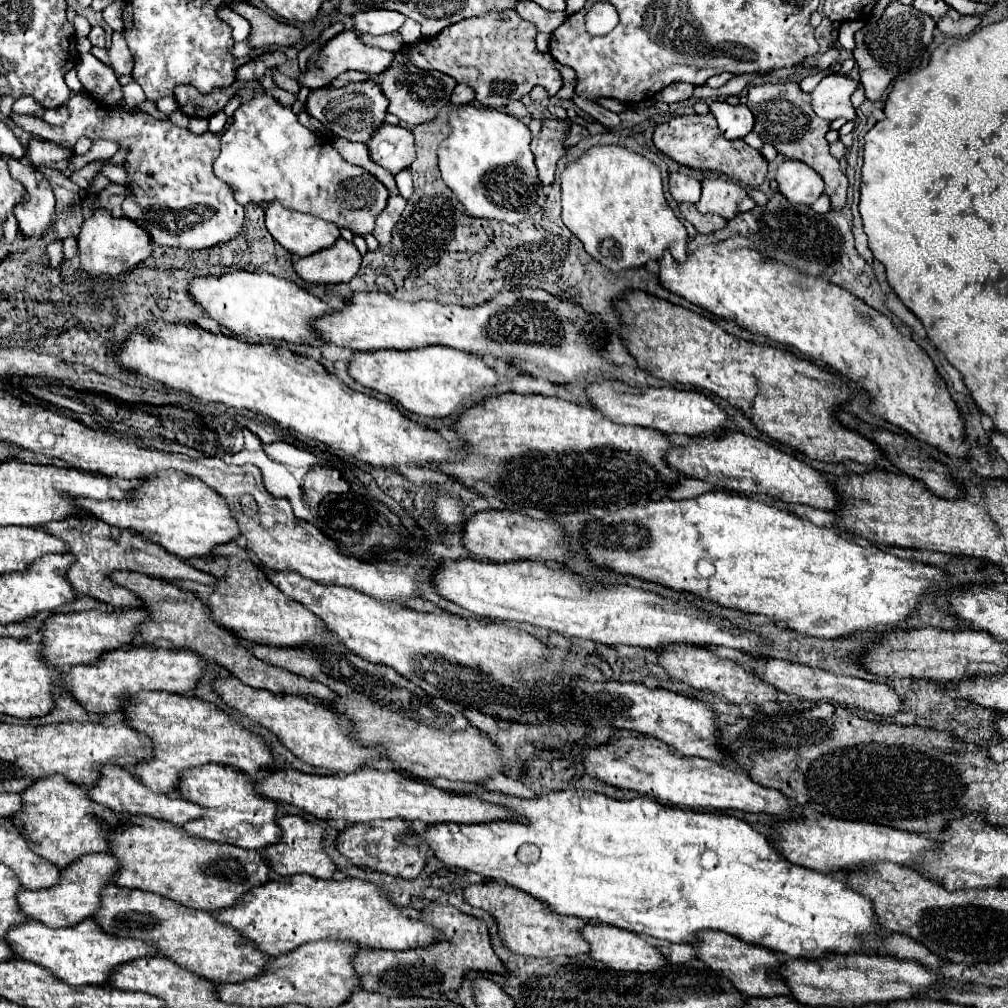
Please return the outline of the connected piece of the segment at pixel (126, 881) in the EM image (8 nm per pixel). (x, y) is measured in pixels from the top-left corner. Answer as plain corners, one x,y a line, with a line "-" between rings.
131,816
127,826
109,836
109,842
113,856
121,860
121,870
117,878
113,878
113,884
149,890
181,902
183,906
209,912
235,906
253,886
269,882
273,872
259,850
209,842
207,838
187,834
179,824
149,816

